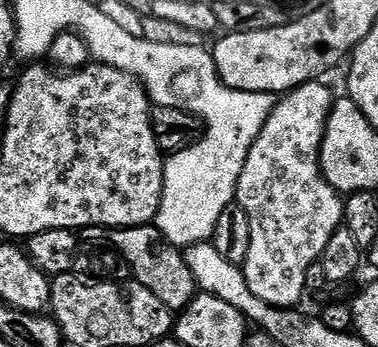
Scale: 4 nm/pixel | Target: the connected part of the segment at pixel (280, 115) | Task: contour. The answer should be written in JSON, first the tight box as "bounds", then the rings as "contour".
{"bounds":[235,82,345,309],"contour":[[[324,82],[304,84],[284,93],[261,125],[261,133],[249,147],[243,174],[239,174],[235,202],[243,206],[247,218],[251,218],[251,250],[247,250],[243,265],[247,286],[251,286],[251,294],[276,308],[296,309],[300,305],[297,303],[301,295],[307,292],[304,282],[308,268],[320,261],[323,250],[327,250],[327,242],[331,242],[331,234],[343,226],[345,202],[342,193],[336,192],[321,173],[321,144],[325,140],[325,123],[334,99],[334,89]]]}

